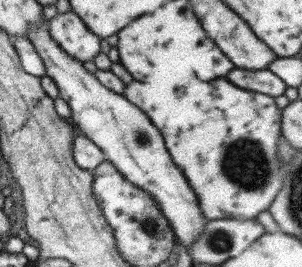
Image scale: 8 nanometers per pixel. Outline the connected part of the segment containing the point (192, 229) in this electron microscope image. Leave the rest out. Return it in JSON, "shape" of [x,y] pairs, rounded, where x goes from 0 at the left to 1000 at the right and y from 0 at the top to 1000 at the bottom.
{"shape":[[[156,86],[119,109],[93,109],[86,139],[113,165],[116,191],[152,240],[152,281],[175,296],[195,333],[195,363],[225,386],[238,453],[265,483],[265,506],[301,521],[344,569],[348,603],[364,603],[430,685],[474,704],[523,753],[536,805],[563,828],[583,899],[623,936],[675,873],[692,820],[669,801],[656,742],[629,704],[603,629],[576,614],[550,554],[530,487],[460,401],[407,356],[344,326],[275,236],[232,217],[172,146]]]}

